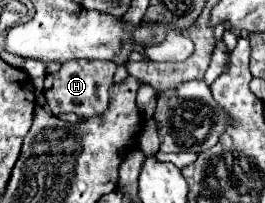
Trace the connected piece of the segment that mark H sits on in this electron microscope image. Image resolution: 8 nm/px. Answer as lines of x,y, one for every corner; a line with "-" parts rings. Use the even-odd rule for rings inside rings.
68,60
60,70
44,82
44,96
54,116
74,112
82,118
102,116
108,110
108,90
114,84
114,72
118,64
112,60

